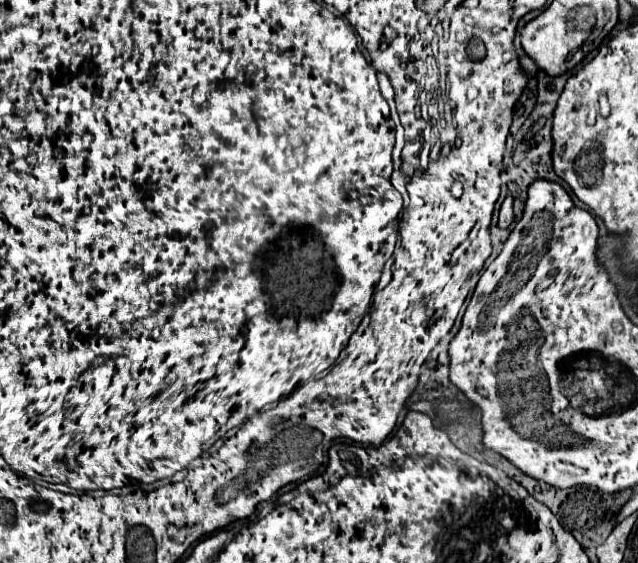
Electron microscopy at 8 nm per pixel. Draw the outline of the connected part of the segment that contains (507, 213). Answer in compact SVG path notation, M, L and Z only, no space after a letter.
M509 195L503 205L501 205L501 211L499 211L499 227L507 229L515 219L515 211L513 211L513 197Z

